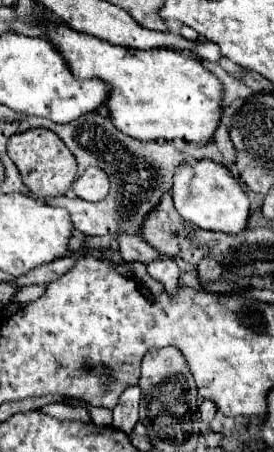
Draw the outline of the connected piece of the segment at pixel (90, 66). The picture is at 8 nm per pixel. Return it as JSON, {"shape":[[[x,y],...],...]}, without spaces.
{"shape":[[[46,25],[48,39],[58,47],[58,51],[64,55],[64,59],[70,63],[72,73],[78,79],[92,79],[100,77],[110,85],[110,99],[108,99],[108,109],[110,109],[110,119],[112,123],[126,135],[136,137],[140,141],[172,141],[172,139],[184,139],[190,143],[206,145],[214,137],[216,129],[220,127],[222,121],[222,111],[224,111],[224,87],[222,81],[212,75],[200,59],[194,59],[186,51],[178,49],[148,49],[148,51],[138,51],[138,49],[128,49],[128,47],[118,47],[110,45],[106,41],[100,41],[92,35],[86,33],[76,33],[66,25]]]}

